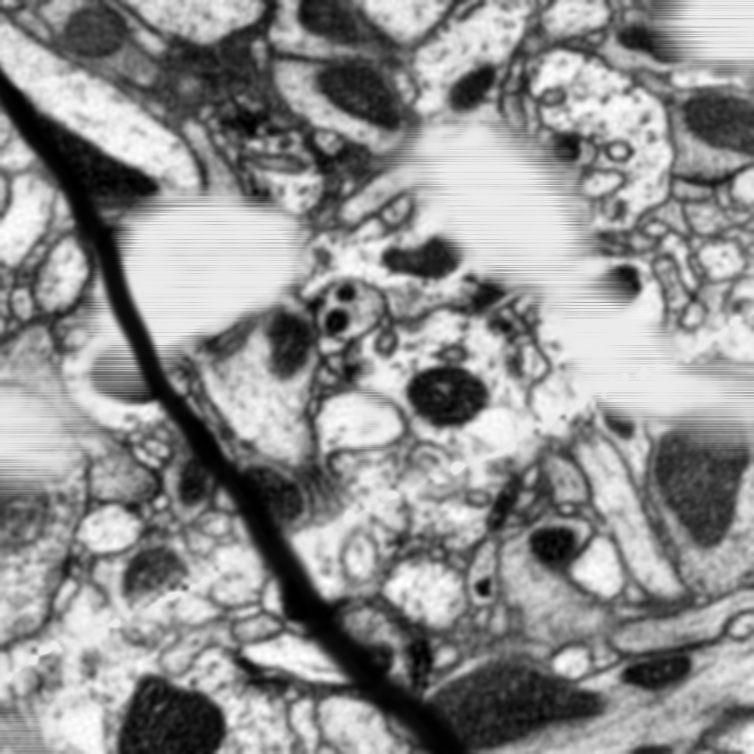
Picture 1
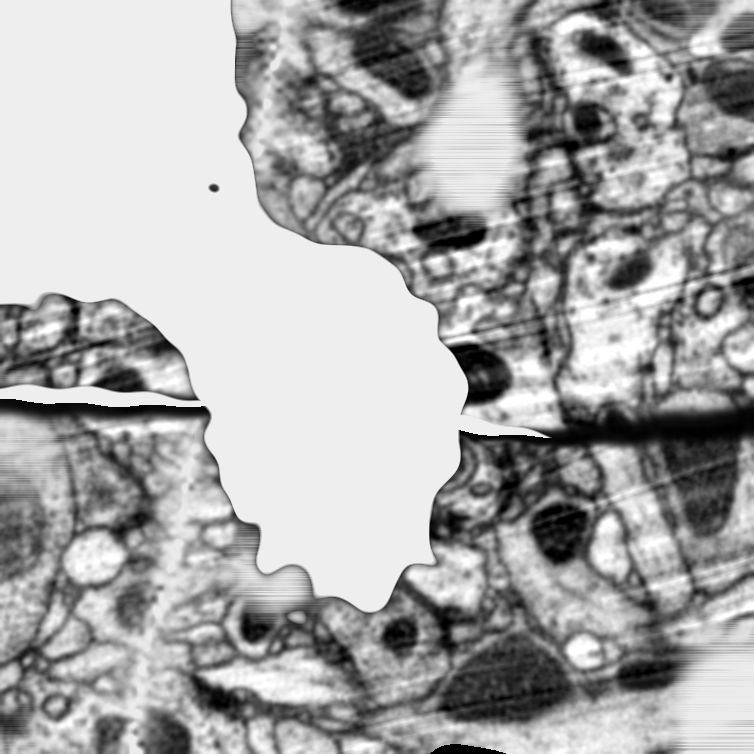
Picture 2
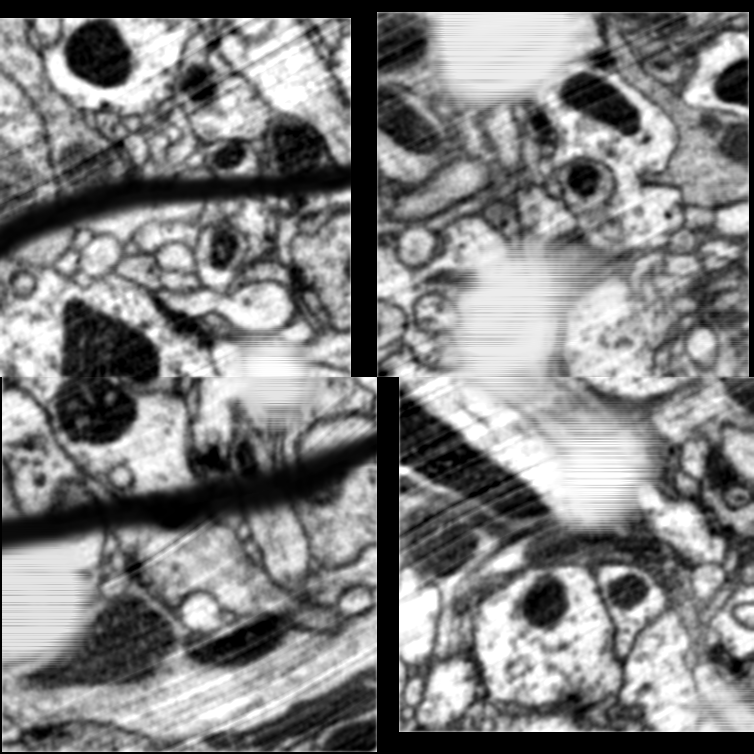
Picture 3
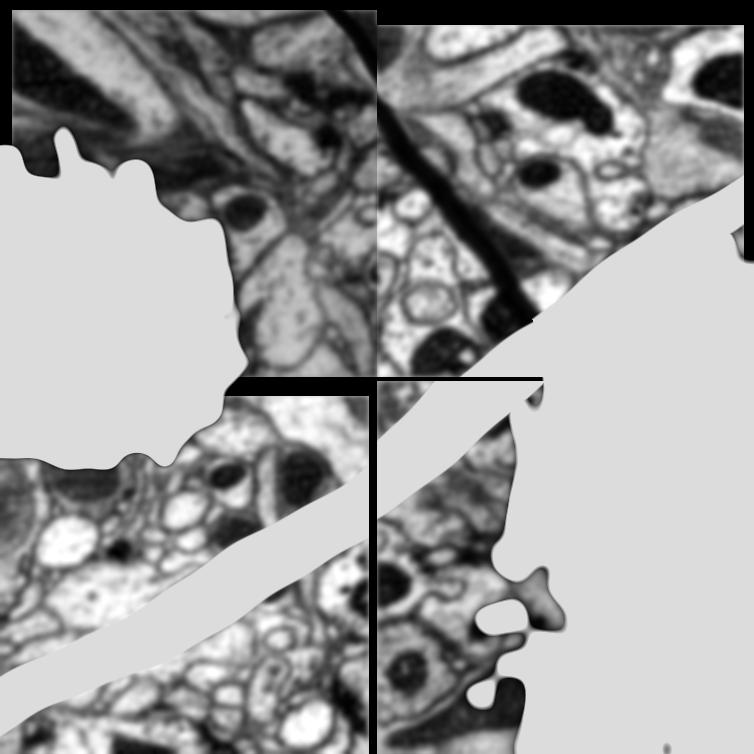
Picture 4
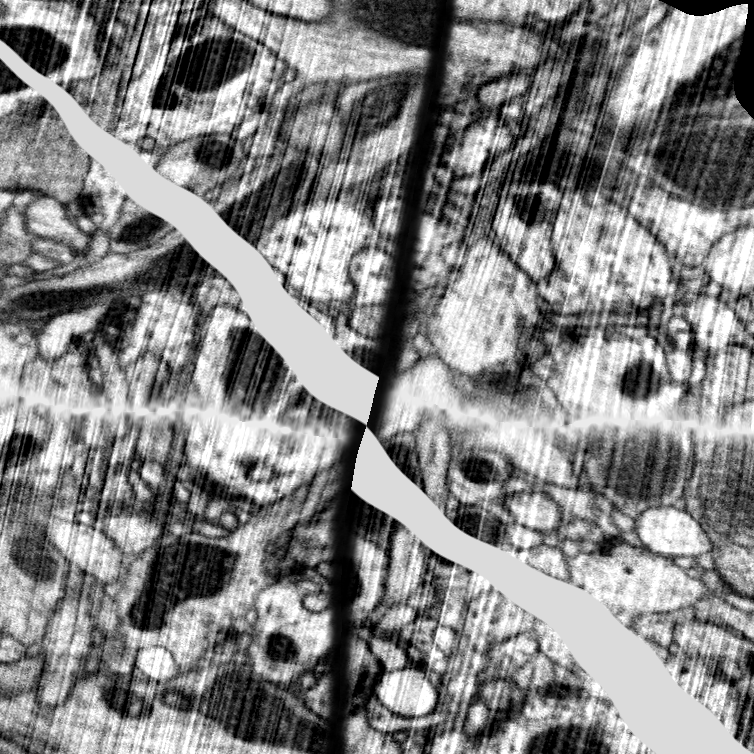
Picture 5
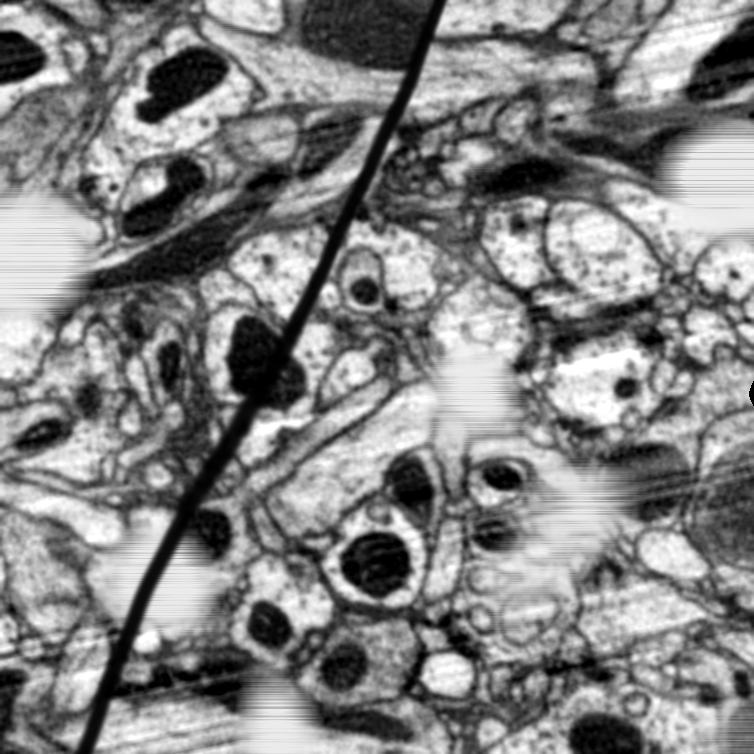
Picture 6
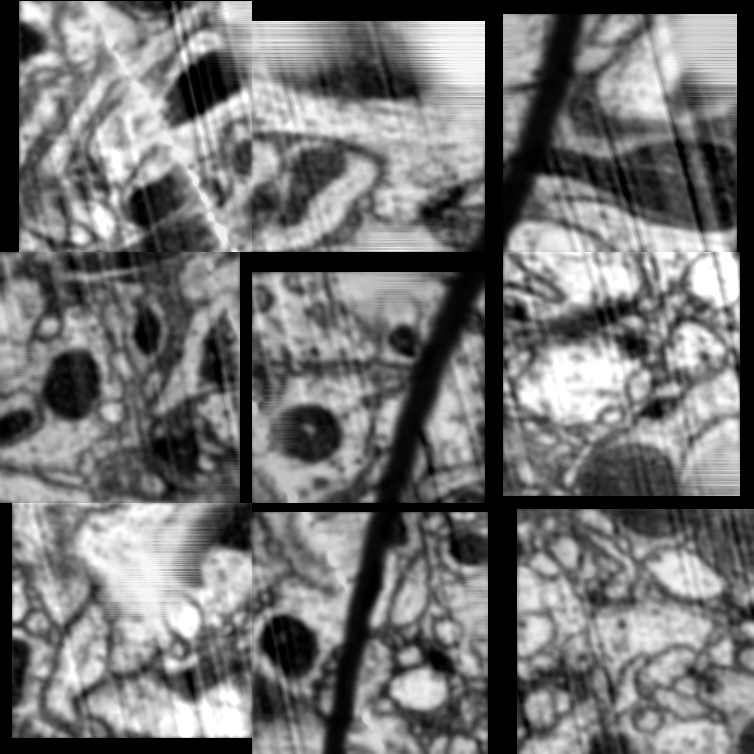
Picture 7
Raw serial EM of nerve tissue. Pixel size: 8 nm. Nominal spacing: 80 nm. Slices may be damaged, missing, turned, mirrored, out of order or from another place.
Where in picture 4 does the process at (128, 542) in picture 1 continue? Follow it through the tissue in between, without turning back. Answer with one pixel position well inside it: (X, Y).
(69, 541)

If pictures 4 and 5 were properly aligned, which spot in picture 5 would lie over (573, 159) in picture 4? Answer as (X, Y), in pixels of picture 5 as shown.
(182, 133)

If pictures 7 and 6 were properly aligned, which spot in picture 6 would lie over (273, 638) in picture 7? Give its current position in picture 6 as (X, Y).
(256, 627)

